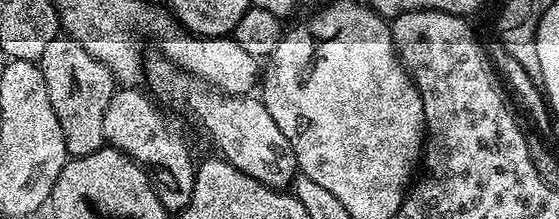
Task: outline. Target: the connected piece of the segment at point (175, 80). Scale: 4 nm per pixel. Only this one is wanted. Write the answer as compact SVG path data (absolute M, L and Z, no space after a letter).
M145 59L142 64L142 72L146 80L148 76L147 87L153 97L161 96L166 103L185 108L208 131L213 146L220 151L217 153L238 170L250 174L250 178L281 190L291 185L298 172L296 155L286 134L278 130L278 122L270 118L270 110L266 110L263 99L256 97L255 100L252 94L228 96L177 68L171 60L159 59Z

